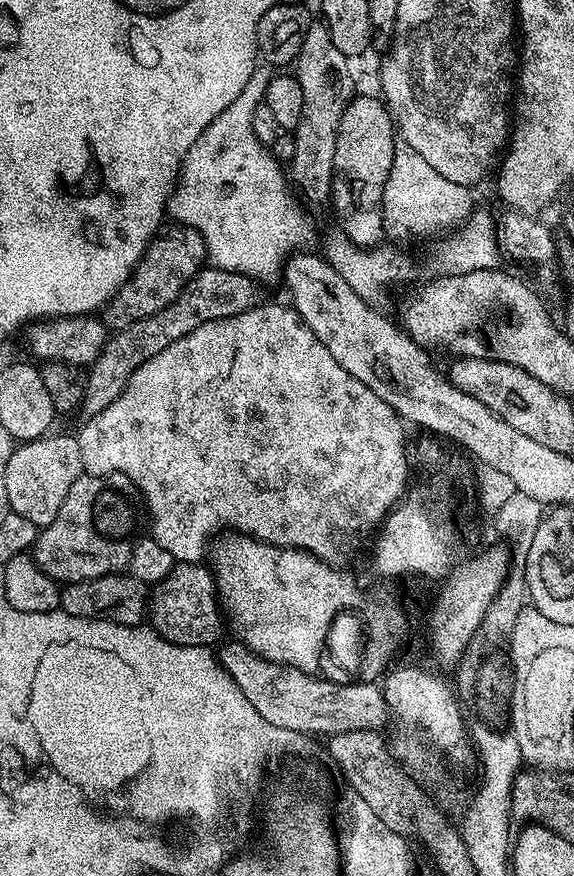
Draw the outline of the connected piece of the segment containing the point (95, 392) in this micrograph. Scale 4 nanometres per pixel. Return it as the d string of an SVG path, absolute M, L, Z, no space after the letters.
M205 266L170 306L158 310L158 314L150 314L150 318L142 318L142 322L134 322L130 326L119 329L115 334L109 335L108 342L104 346L104 353L86 372L83 415L89 417L106 410L106 406L110 406L110 402L114 402L114 398L122 394L126 382L130 382L138 366L142 366L142 362L150 362L154 354L162 354L162 350L166 350L170 342L178 342L178 338L186 338L190 330L206 322L230 318L234 314L242 314L247 308L253 307L258 300L255 287L257 288L257 285L250 276Z

